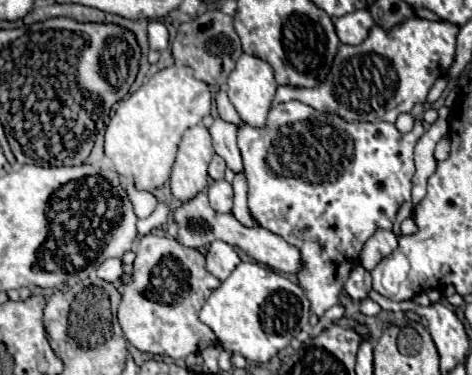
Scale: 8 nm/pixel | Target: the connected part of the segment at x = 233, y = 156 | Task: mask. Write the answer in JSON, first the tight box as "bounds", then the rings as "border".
{"bounds":[209,119,243,173],"border":[[[215,119],[215,123],[209,127],[209,133],[213,137],[213,147],[215,153],[221,155],[227,163],[227,167],[231,167],[235,173],[243,169],[241,163],[241,153],[237,147],[237,125],[227,123],[223,119]]]}

